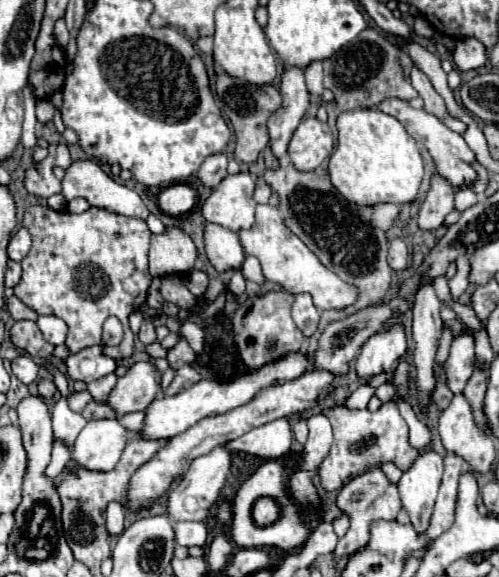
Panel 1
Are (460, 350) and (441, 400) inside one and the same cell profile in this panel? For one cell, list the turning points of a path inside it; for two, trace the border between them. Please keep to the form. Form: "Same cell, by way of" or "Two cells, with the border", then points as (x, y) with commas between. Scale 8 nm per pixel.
Two cells, with the border (442, 365), (442, 367), (444, 368), (444, 375), (447, 377), (447, 384), (449, 385), (451, 392), (454, 392), (454, 394)

